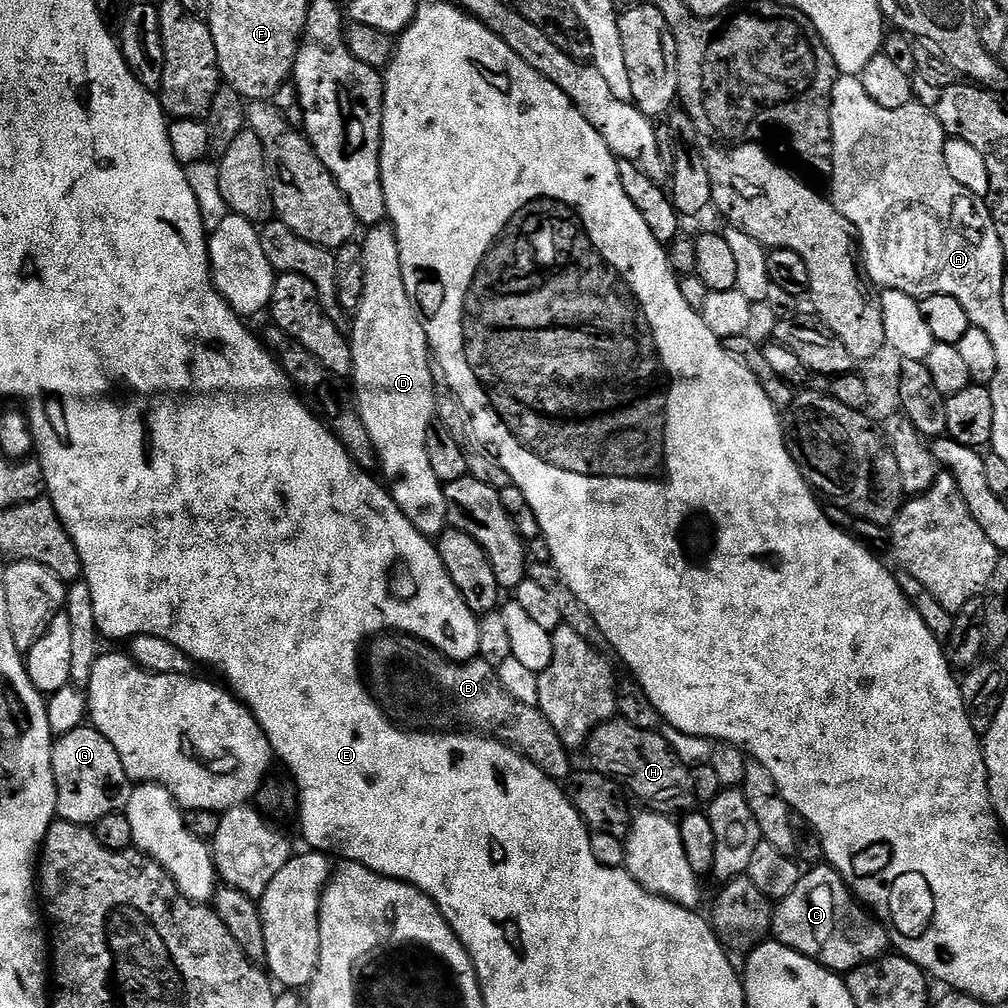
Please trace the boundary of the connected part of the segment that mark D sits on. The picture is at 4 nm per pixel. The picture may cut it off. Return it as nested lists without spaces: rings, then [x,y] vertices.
[[[383,223],[369,227],[365,232],[368,233],[365,234],[364,240],[362,239],[362,247],[364,249],[364,289],[362,290],[360,305],[357,306],[354,313],[354,319],[350,324],[350,339],[352,342],[352,374],[350,383],[352,383],[353,388],[351,388],[351,391],[354,393],[356,411],[360,413],[360,418],[366,428],[366,434],[372,443],[372,449],[376,452],[379,471],[384,471],[385,477],[383,476],[383,479],[386,481],[387,487],[391,491],[394,502],[400,507],[402,514],[406,514],[406,518],[410,518],[412,525],[415,526],[422,535],[429,538],[436,538],[439,537],[440,533],[443,532],[445,528],[449,527],[449,522],[444,489],[438,478],[438,474],[434,474],[433,468],[430,467],[430,454],[426,454],[426,434],[428,433],[428,427],[434,423],[434,413],[438,408],[438,399],[436,400],[435,394],[432,393],[432,368],[434,372],[434,364],[430,359],[428,335],[424,329],[423,319],[418,315],[417,309],[412,303],[412,299],[406,294],[406,286],[402,282],[402,266],[400,265],[398,238],[396,237],[395,231],[393,231],[387,223]]]

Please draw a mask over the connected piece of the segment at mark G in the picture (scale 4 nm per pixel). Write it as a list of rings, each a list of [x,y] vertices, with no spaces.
[[[81,726],[59,737],[52,746],[52,769],[56,783],[56,814],[59,819],[92,826],[97,820],[127,809],[130,781],[122,766],[122,758],[118,758],[118,750],[114,750],[114,746],[110,746],[108,739],[96,728]]]

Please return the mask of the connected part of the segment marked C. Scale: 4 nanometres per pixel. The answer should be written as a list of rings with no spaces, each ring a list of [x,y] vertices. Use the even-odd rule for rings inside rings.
[[[831,866],[809,867],[798,886],[778,901],[772,913],[771,935],[775,943],[793,948],[837,974],[853,972],[858,966],[878,960],[890,948],[888,929],[853,896]]]

